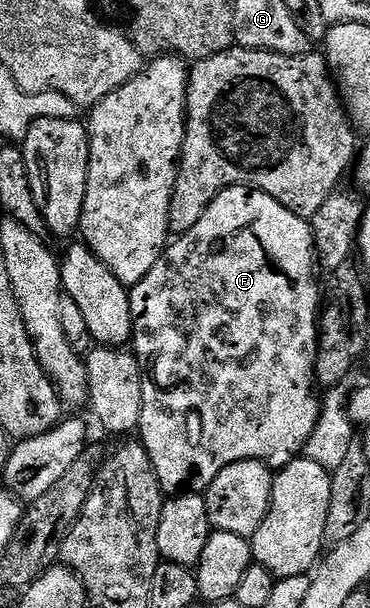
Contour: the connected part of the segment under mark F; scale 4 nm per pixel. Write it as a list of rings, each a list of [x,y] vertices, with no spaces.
[[[233,186],[220,192],[216,200],[208,204],[204,216],[196,220],[193,228],[177,235],[167,245],[160,260],[156,260],[152,272],[148,272],[148,276],[144,276],[144,280],[140,280],[140,284],[130,290],[134,325],[132,353],[138,359],[143,377],[143,411],[136,430],[138,434],[142,433],[142,447],[152,460],[152,468],[156,472],[158,483],[162,485],[163,495],[205,495],[212,480],[216,480],[216,476],[220,476],[220,472],[224,472],[228,464],[256,460],[271,468],[281,468],[305,451],[312,436],[312,428],[316,428],[316,420],[322,411],[314,376],[320,333],[320,282],[318,286],[314,270],[316,271],[314,233],[310,231],[309,221],[288,212],[284,204],[272,200],[272,196],[264,192],[250,186]]]

